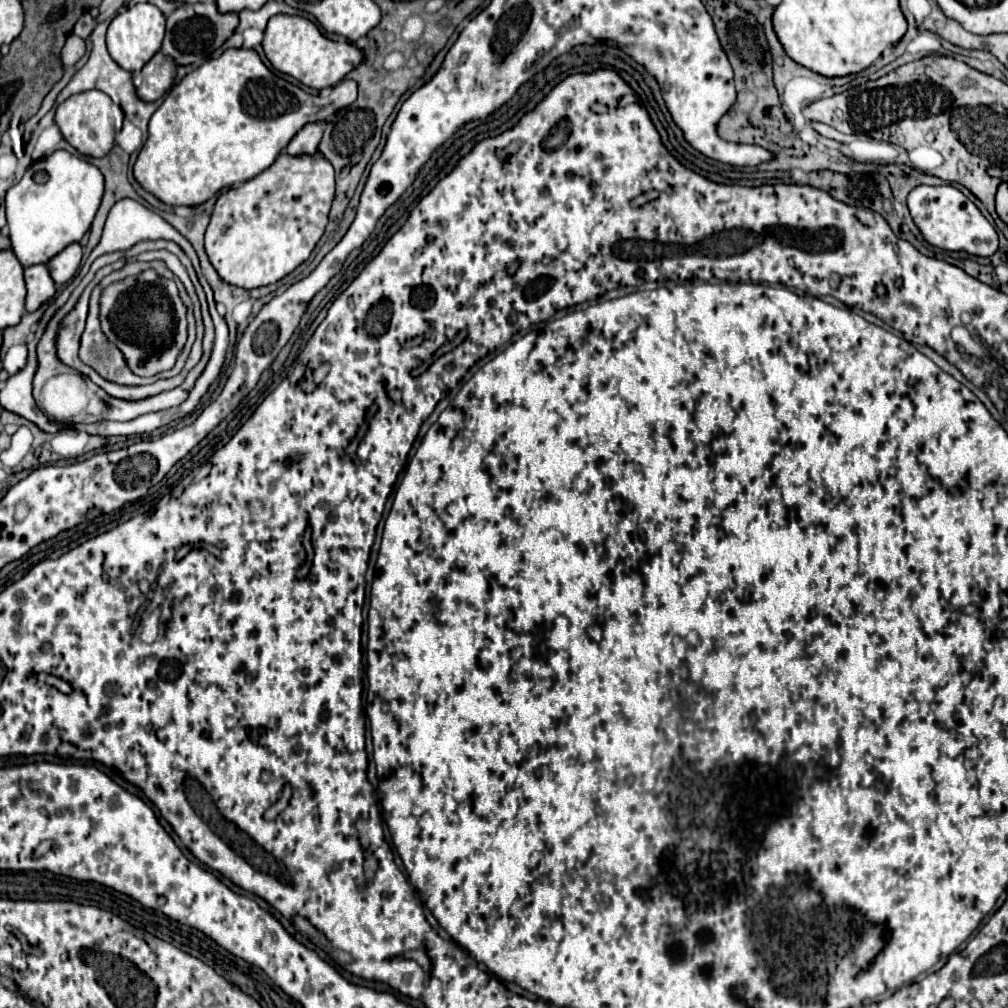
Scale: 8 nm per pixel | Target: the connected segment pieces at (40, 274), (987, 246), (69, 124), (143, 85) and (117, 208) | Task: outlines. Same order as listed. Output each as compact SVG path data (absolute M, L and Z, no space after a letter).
M44 264L24 268L24 282L26 282L26 312L38 310L46 300L54 296L54 280L48 274Z
M920 186L908 194L908 210L924 240L950 252L968 252L974 256L992 256L998 250L998 234L984 214L954 186Z
M88 90L70 96L56 108L56 124L64 140L74 146L80 154L100 158L106 156L114 146L114 134L122 128L124 113L120 106L110 100L108 94L100 90Z
M158 52L138 74L134 74L134 86L144 102L154 102L160 100L170 90L174 76L176 76L174 60Z
M124 198L124 200L120 200L120 202L116 202L116 204L112 206L112 210L110 210L110 214L108 214L108 218L106 218L106 224L104 224L102 238L100 238L100 242L96 244L96 248L92 250L92 254L88 256L84 268L90 266L90 262L92 262L94 258L98 258L98 256L102 256L102 254L106 254L106 252L128 250L128 248L134 246L136 242L142 242L142 240L160 240L160 238L162 238L162 240L172 240L172 242L176 242L176 244L188 254L188 258L192 260L192 264L194 264L194 268L196 268L196 272L198 272L198 278L202 280L200 264L198 264L198 256L196 256L192 244L190 244L190 242L188 242L188 240L186 240L186 238L184 238L174 226L170 226L164 218L160 218L156 212L148 210L146 206L142 206L140 202L130 200L130 198Z

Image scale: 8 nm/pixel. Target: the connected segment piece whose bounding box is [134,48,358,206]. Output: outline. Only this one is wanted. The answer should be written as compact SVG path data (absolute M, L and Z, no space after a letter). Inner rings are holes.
M230 48L220 58L204 62L176 84L164 98L162 106L152 114L148 124L148 140L144 142L136 164L134 178L138 184L154 194L168 206L198 206L212 198L222 188L252 180L276 160L276 156L288 146L294 134L308 122L324 120L336 110L352 104L358 96L358 84L354 80L342 80L332 88L332 94L324 100L304 92L300 86L290 84L274 76L254 50Z

